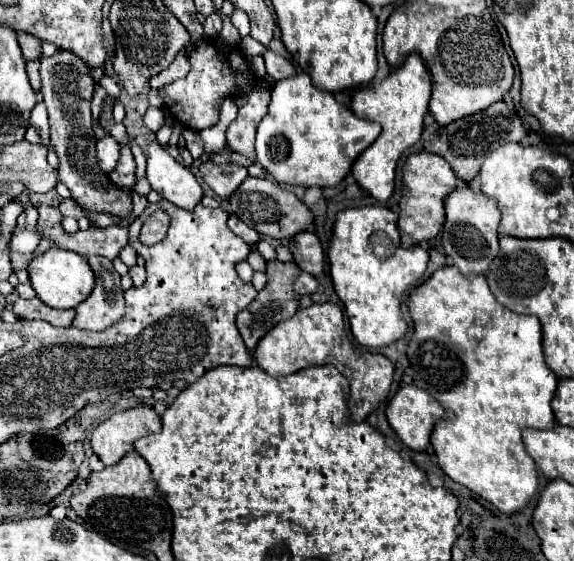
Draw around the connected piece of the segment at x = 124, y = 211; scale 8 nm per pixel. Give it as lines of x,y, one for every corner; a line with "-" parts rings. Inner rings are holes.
60,51
52,57
44,57
44,67
40,67
42,87
48,117
50,117
50,143
60,157
58,179
70,189
72,199
96,213
110,213
120,219
132,217
132,193
130,189
118,187
110,181
106,173
98,167
96,139
92,133
90,101
94,93
94,83
90,69
70,51

